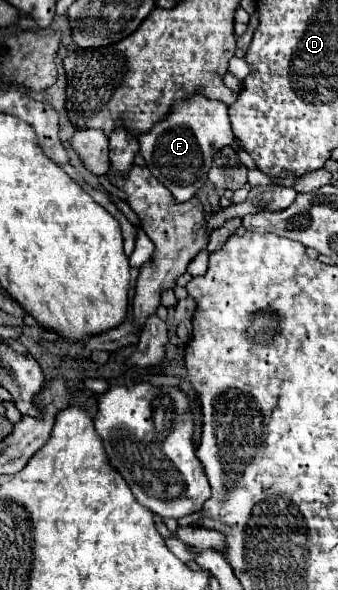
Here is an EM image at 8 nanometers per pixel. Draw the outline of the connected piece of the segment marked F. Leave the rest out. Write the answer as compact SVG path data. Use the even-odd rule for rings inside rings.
M199 93L177 99L161 121L139 135L141 155L145 157L147 167L153 175L157 175L159 181L163 181L163 185L167 185L177 201L187 201L201 189L201 185L207 181L211 157L217 149L231 145L233 141L235 135L231 131L227 105Z

